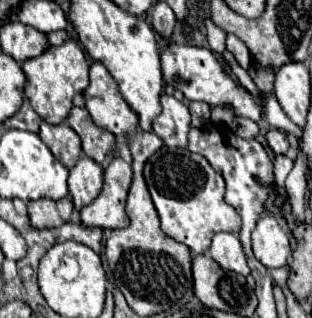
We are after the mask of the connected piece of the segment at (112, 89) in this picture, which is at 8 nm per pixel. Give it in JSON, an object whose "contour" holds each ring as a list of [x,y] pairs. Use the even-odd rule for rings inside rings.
{"contour":[[[93,63],[89,71],[89,87],[83,91],[85,105],[97,127],[111,131],[113,135],[129,135],[139,127],[139,117],[123,99],[115,79],[103,67]]]}

